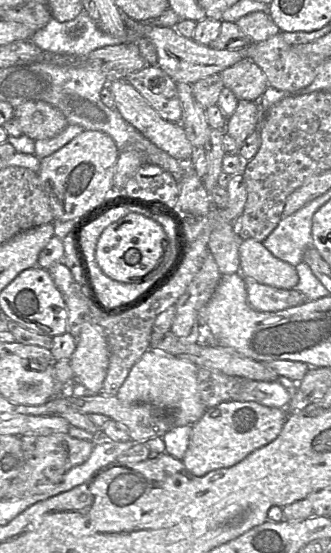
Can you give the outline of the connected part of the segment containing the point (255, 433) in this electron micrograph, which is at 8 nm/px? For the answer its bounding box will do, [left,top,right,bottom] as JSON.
[181,401,289,477]

